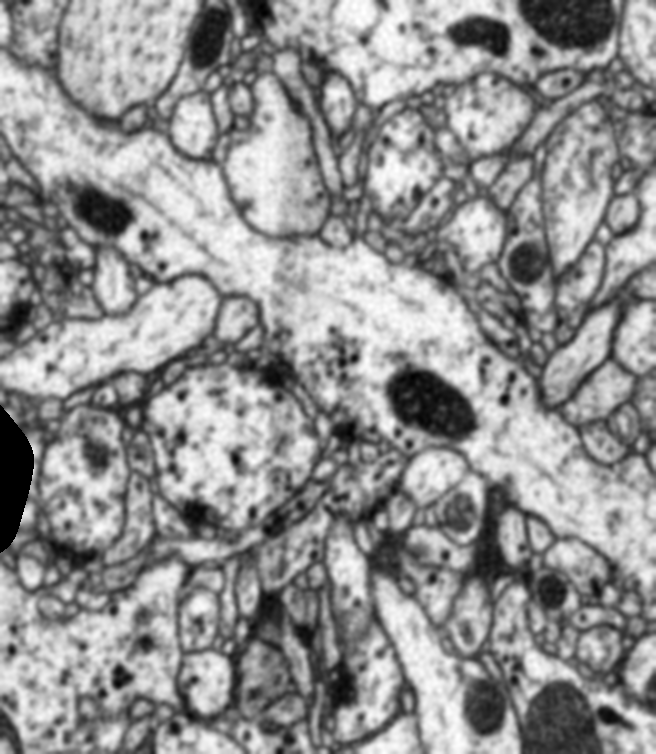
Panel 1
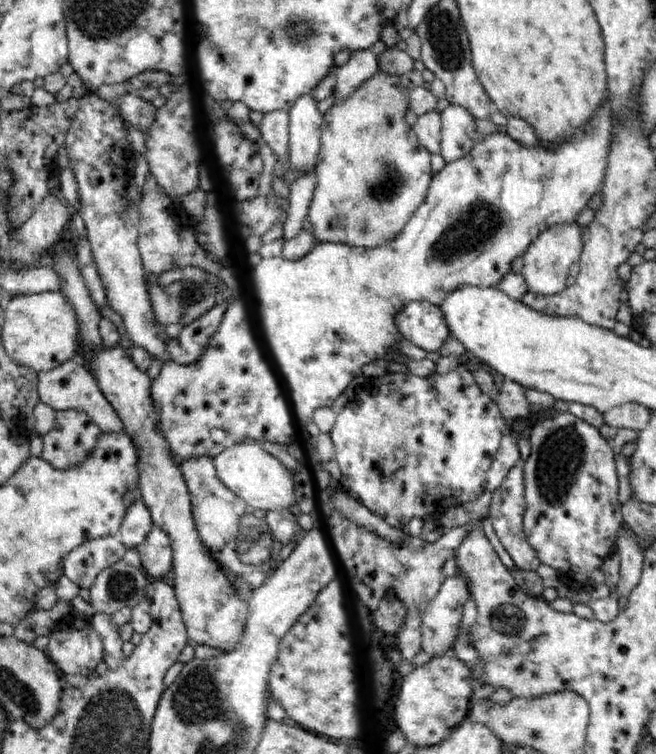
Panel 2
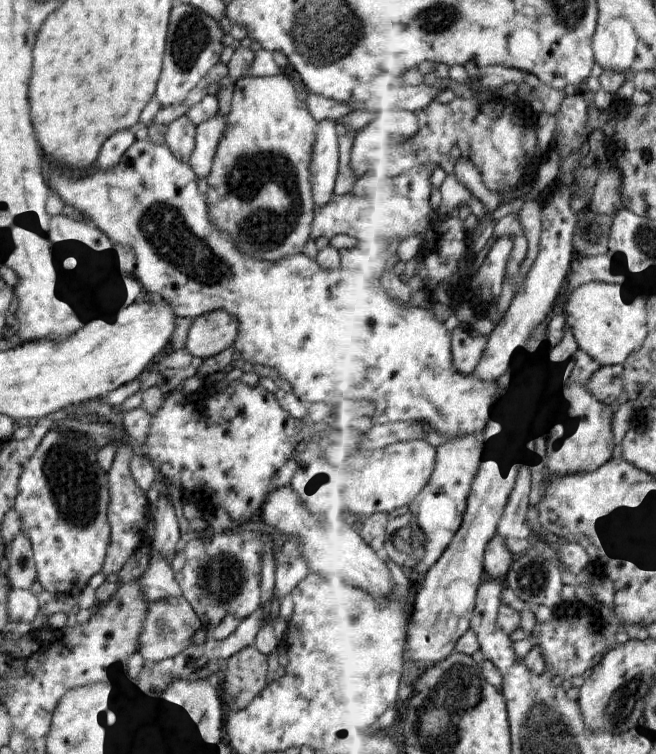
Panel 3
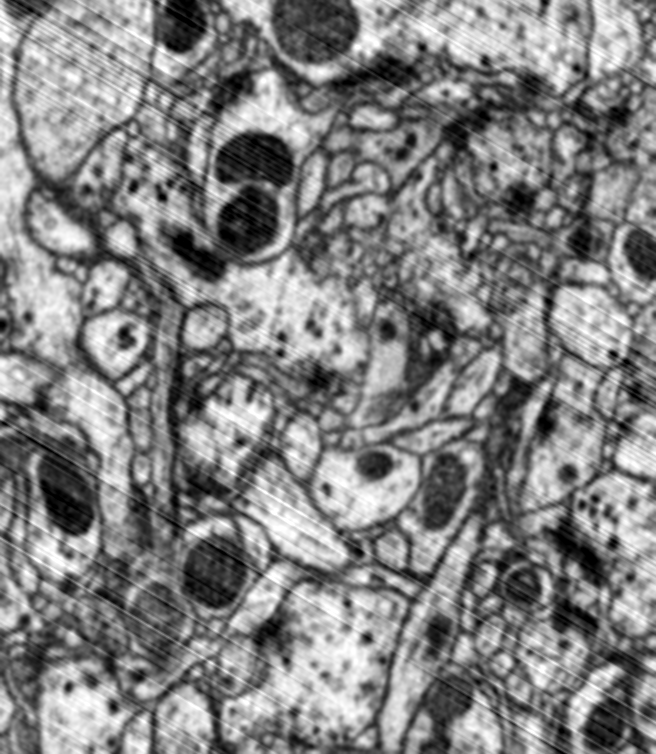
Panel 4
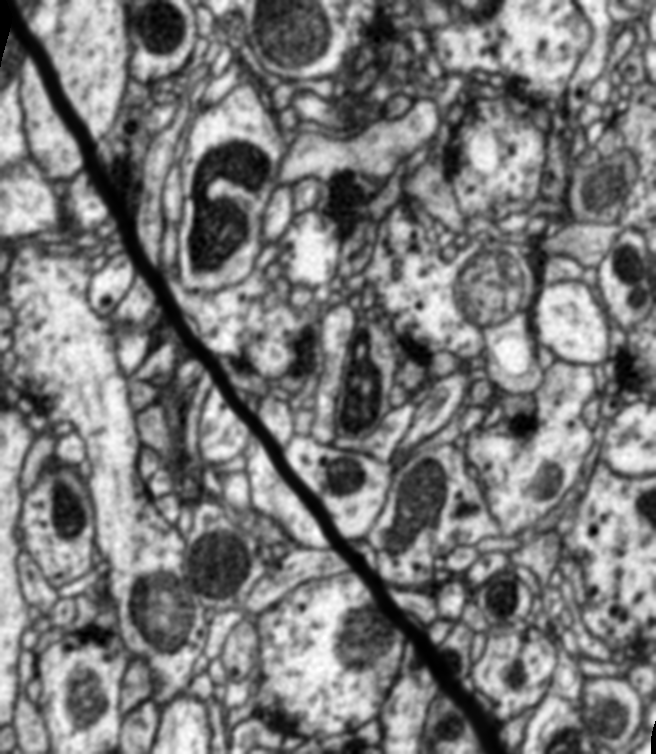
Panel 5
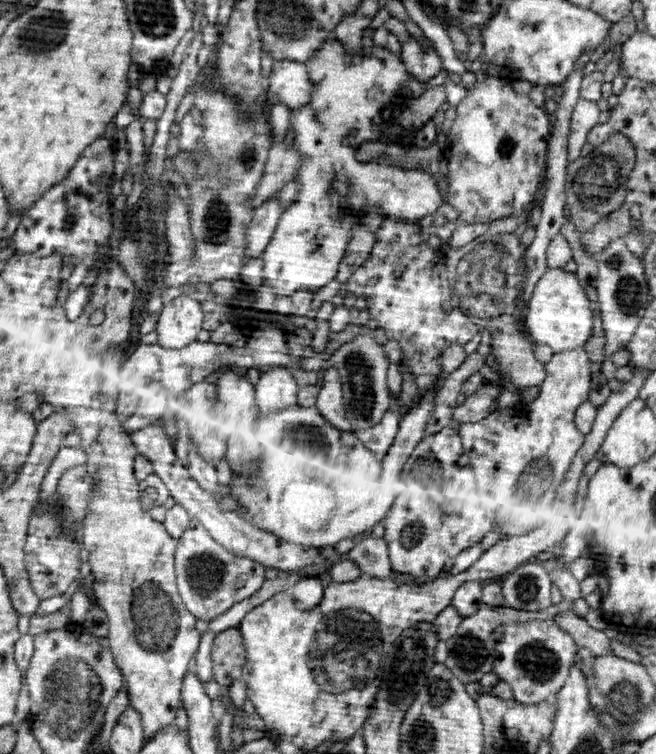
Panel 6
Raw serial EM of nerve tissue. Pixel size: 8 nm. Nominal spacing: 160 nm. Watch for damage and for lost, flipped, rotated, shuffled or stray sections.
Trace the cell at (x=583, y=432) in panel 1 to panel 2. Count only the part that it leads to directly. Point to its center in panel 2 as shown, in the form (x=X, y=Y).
(x=65, y=447)

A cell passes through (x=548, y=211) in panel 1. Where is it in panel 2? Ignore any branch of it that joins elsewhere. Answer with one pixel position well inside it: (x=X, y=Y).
(x=102, y=159)

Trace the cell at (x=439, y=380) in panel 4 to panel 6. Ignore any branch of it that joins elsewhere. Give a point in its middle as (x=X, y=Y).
(x=379, y=439)

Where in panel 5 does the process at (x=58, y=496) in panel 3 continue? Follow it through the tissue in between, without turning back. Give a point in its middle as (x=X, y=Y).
(x=57, y=520)

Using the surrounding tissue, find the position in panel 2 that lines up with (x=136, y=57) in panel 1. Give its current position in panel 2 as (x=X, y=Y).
(x=509, y=59)

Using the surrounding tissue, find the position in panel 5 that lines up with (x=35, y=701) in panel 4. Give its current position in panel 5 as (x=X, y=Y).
(x=44, y=695)

